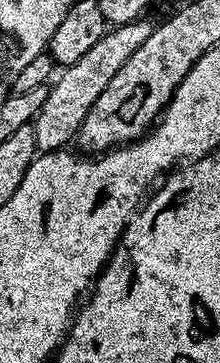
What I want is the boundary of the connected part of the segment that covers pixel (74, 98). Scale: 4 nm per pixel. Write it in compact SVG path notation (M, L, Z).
M140 16L123 26L108 29L99 37L97 44L93 44L93 48L89 48L89 52L81 56L81 60L66 67L60 73L63 75L50 83L47 98L33 119L35 144L40 151L62 150L68 145L66 142L70 138L72 141L76 137L79 125L83 123L84 116L87 115L97 96L104 91L105 84L109 84L109 80L117 74L117 68L121 68L121 64L125 64L125 60L129 60L129 56L133 56L133 52L137 52L137 48L141 48L145 40L149 40L155 28L154 21L150 22L147 16Z

